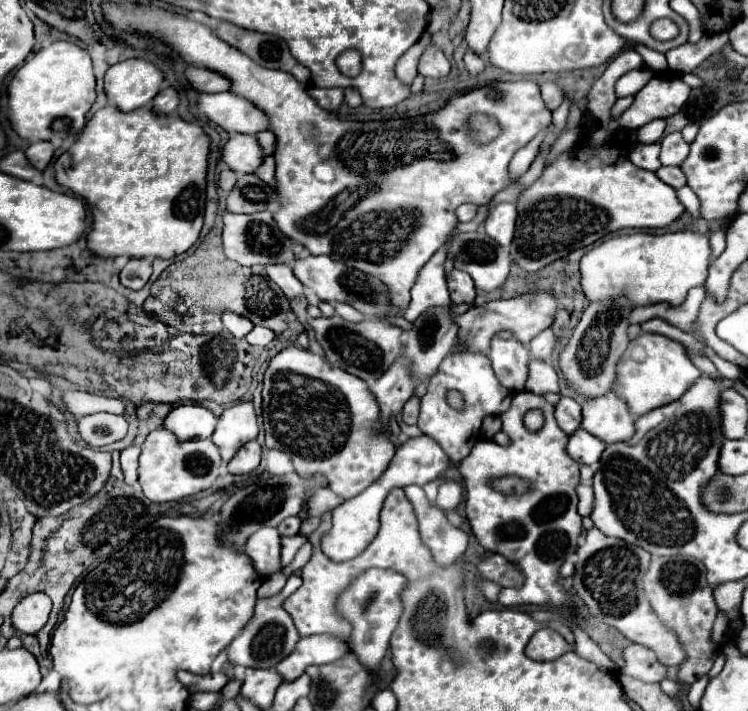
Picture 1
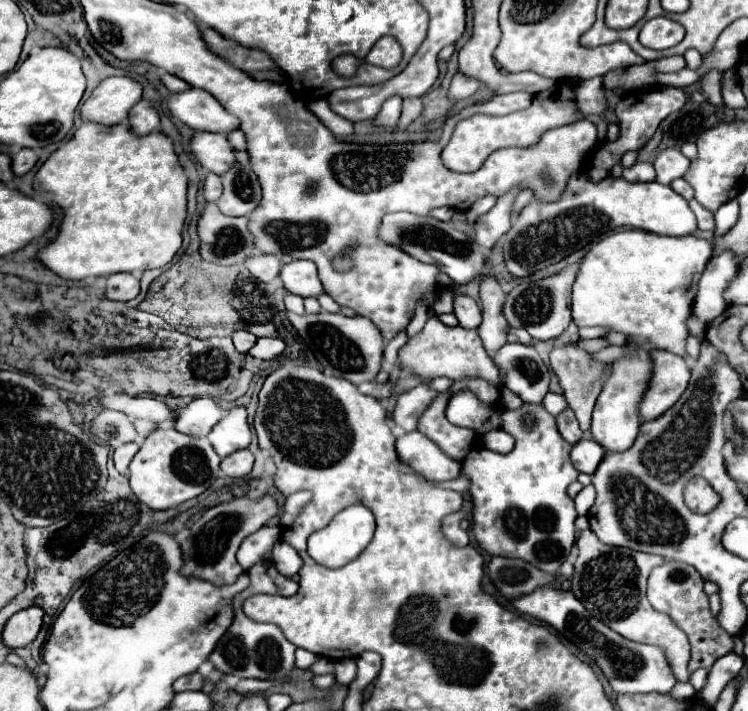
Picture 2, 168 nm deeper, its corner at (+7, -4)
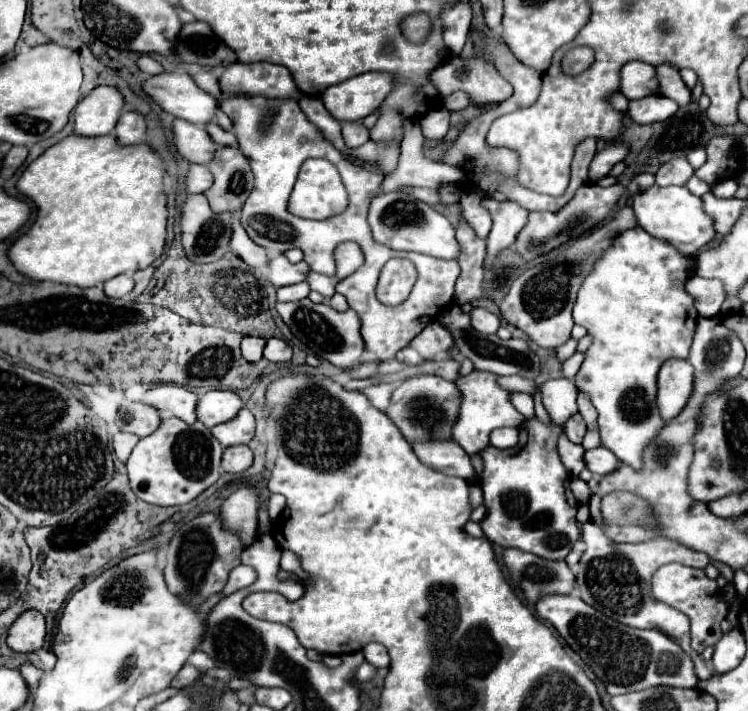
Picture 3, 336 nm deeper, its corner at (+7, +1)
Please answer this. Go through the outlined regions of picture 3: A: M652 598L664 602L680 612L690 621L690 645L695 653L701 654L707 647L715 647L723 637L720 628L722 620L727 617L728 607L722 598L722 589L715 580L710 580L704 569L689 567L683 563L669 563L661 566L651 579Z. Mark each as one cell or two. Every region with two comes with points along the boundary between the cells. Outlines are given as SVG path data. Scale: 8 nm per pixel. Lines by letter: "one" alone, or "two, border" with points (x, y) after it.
A: one

